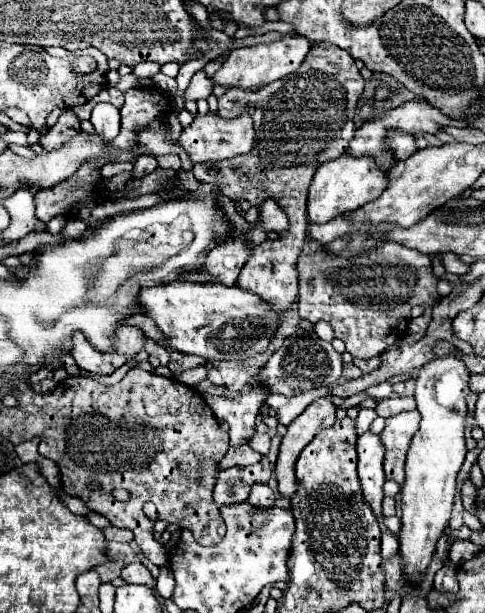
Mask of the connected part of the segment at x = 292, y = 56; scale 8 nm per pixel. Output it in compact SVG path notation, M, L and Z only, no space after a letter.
M301 35L295 37L283 37L281 41L273 41L273 43L263 43L263 45L253 45L253 47L241 47L241 49L233 49L227 59L223 61L223 65L217 69L217 73L211 77L213 85L223 85L227 89L235 87L235 89L259 89L271 81L277 81L289 73L293 73L305 59L305 55L309 53L309 41Z

